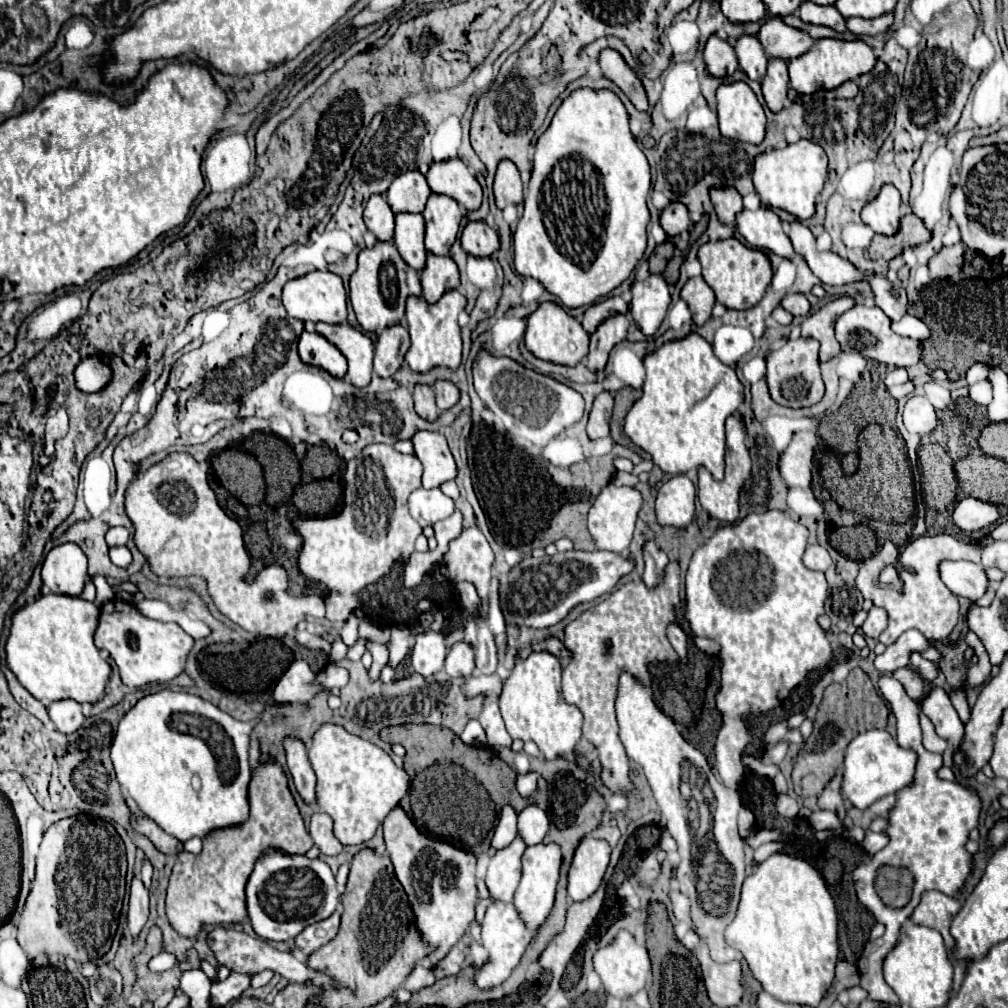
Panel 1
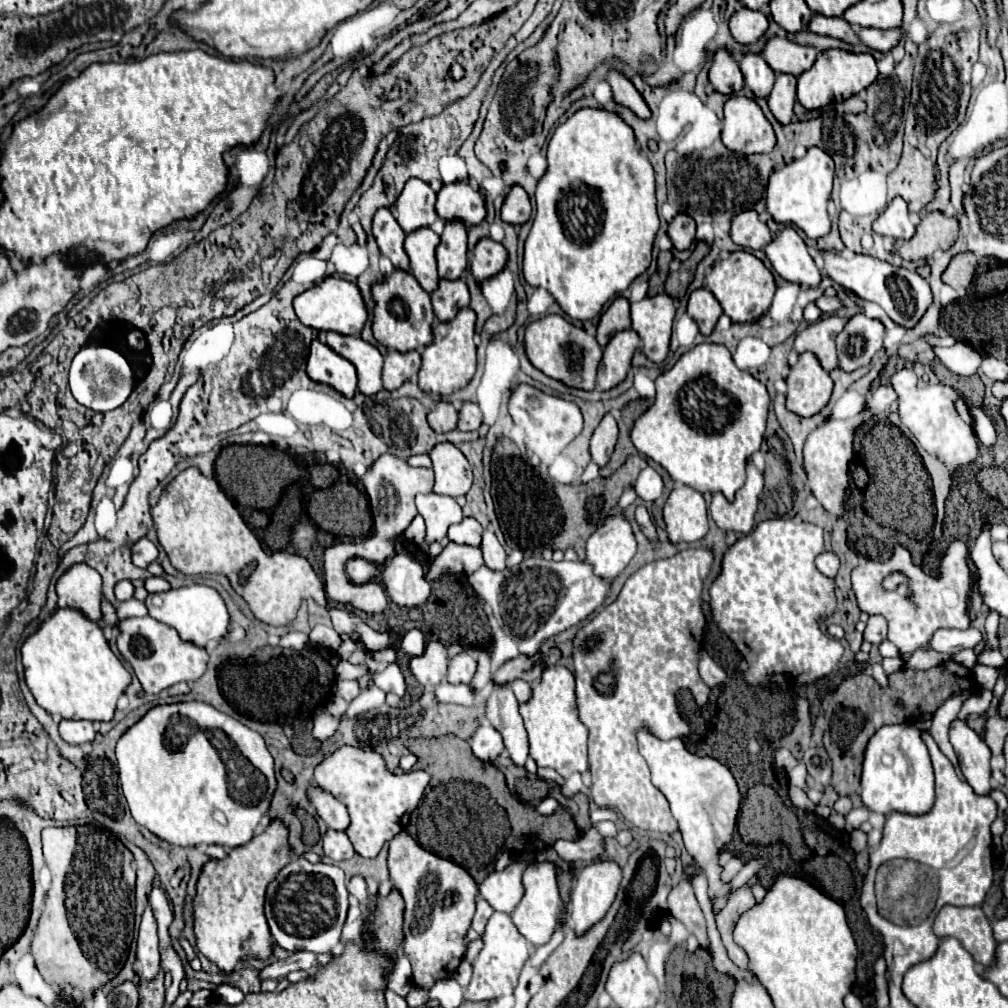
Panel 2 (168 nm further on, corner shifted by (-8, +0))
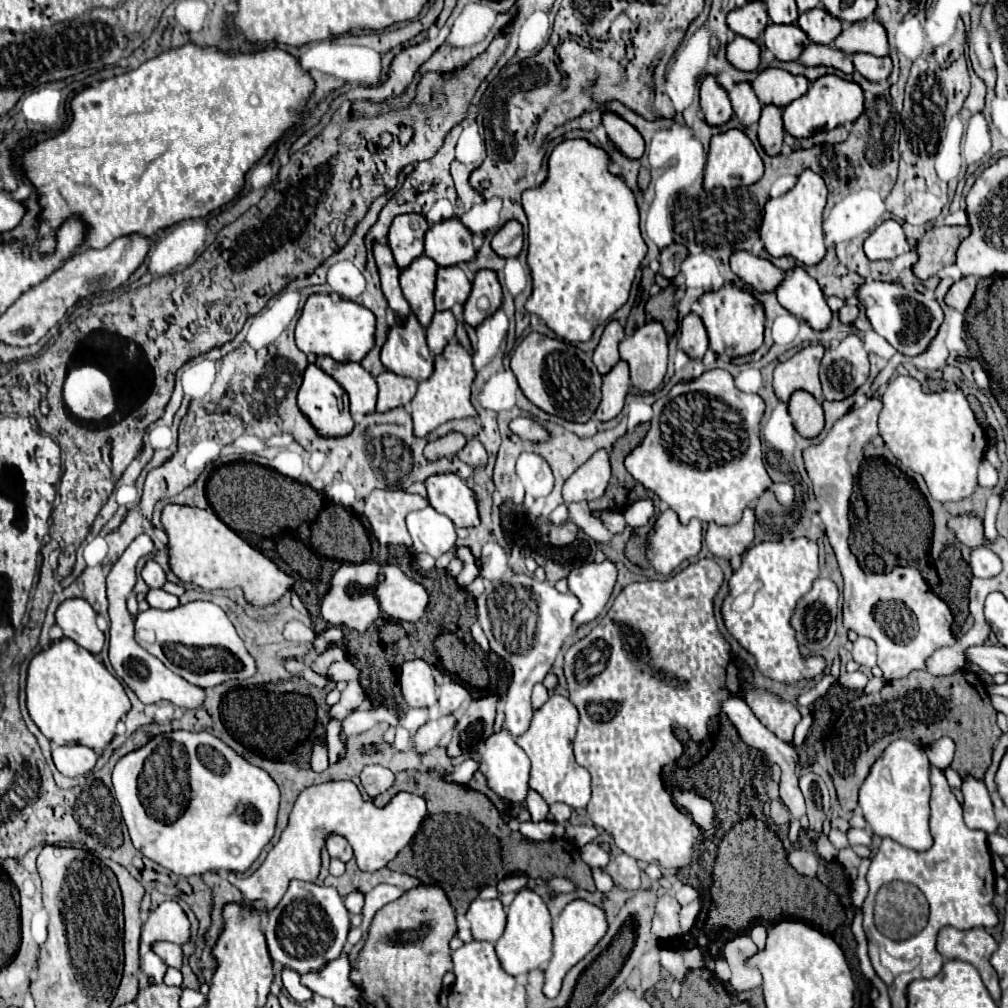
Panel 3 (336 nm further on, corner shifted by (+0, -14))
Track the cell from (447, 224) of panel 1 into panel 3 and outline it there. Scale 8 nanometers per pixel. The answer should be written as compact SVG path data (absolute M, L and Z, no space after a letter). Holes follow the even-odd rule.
M460 266L440 268L436 282L436 310L450 310L454 304L464 304L470 296L472 282Z

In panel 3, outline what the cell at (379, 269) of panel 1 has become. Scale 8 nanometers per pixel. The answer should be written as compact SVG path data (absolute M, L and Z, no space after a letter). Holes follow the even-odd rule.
M414 314L406 324L390 328L386 344L382 348L382 364L398 376L414 378L422 382L434 372L434 354L426 344L426 332Z

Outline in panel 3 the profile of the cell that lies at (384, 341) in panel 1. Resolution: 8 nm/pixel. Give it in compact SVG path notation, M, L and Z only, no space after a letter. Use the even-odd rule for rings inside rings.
M382 372L378 378L378 404L376 412L388 412L398 406L406 406L418 388L418 382L406 376L398 376L394 372Z

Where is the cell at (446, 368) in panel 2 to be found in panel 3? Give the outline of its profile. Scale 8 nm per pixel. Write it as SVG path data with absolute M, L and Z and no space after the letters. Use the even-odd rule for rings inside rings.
M450 342L446 350L436 356L434 374L418 384L418 392L412 398L412 420L414 420L414 436L424 438L440 424L454 418L470 418L478 416L478 410L470 402L470 388L476 378L476 370L472 368L472 356L460 346L460 342Z

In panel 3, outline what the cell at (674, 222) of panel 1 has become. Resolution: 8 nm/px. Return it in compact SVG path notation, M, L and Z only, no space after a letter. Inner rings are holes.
M672 244L668 248L662 250L660 254L660 274L668 280L672 280L678 272L680 272L680 264L684 262L684 258L688 256L688 250L680 244Z

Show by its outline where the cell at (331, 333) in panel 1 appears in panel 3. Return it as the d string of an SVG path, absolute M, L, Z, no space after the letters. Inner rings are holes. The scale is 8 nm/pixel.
M322 358L320 368L332 376L348 394L350 398L350 412L352 414L372 414L376 406L376 380L374 376L364 370L360 364L340 364L332 358Z

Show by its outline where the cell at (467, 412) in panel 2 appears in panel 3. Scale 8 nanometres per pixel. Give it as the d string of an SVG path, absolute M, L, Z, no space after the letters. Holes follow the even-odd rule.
M468 440L466 448L458 452L458 458L472 468L486 468L486 462L488 462L488 454L478 440Z

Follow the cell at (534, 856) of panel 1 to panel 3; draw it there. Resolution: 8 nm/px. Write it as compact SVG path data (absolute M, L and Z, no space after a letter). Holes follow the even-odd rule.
M520 890L508 906L506 930L496 942L496 956L500 958L502 970L510 976L538 970L552 958L552 918L548 914L546 902L536 892Z

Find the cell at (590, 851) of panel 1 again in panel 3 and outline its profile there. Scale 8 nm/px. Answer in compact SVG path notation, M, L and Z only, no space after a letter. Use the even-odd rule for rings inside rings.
M582 898L574 900L572 904L568 904L562 914L556 918L556 922L552 924L552 934L554 934L554 956L552 960L548 962L546 970L544 970L544 988L542 988L542 994L546 998L556 998L556 994L560 992L560 986L562 986L562 980L564 976L568 974L568 970L578 964L598 942L600 938L604 938L606 934L606 916L604 912L592 904L592 902L586 902Z

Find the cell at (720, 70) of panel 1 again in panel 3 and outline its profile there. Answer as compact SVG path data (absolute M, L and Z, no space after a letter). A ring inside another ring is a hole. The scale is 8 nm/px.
M706 76L700 84L700 108L710 126L726 124L734 114L726 90L716 82L714 76Z

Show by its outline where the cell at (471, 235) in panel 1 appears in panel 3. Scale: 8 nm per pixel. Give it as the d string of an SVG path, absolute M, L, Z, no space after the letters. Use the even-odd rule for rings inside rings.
M480 270L472 282L472 292L464 304L464 320L472 328L490 318L502 304L502 288L492 270Z

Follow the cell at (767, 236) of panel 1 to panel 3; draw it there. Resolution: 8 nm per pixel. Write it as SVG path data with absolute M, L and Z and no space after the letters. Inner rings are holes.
M794 268L786 272L784 282L776 288L778 302L804 320L812 330L824 332L832 322L832 310L826 304L826 298L814 278L806 274L802 268Z

